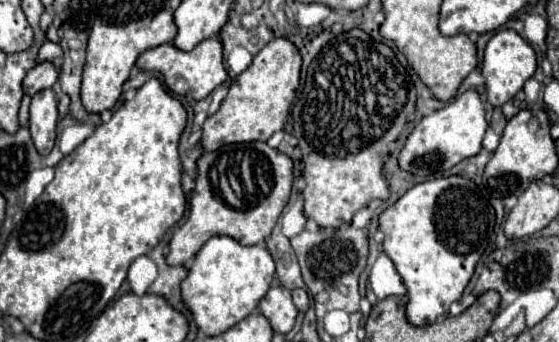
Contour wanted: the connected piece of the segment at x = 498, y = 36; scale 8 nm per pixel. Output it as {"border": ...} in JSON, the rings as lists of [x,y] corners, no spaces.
{"border":[[[514,29],[496,31],[494,37],[488,41],[482,59],[482,75],[486,81],[488,103],[500,107],[506,101],[510,101],[524,87],[524,83],[534,75],[534,71],[536,71],[536,53],[530,47],[530,43],[522,39]]]}

